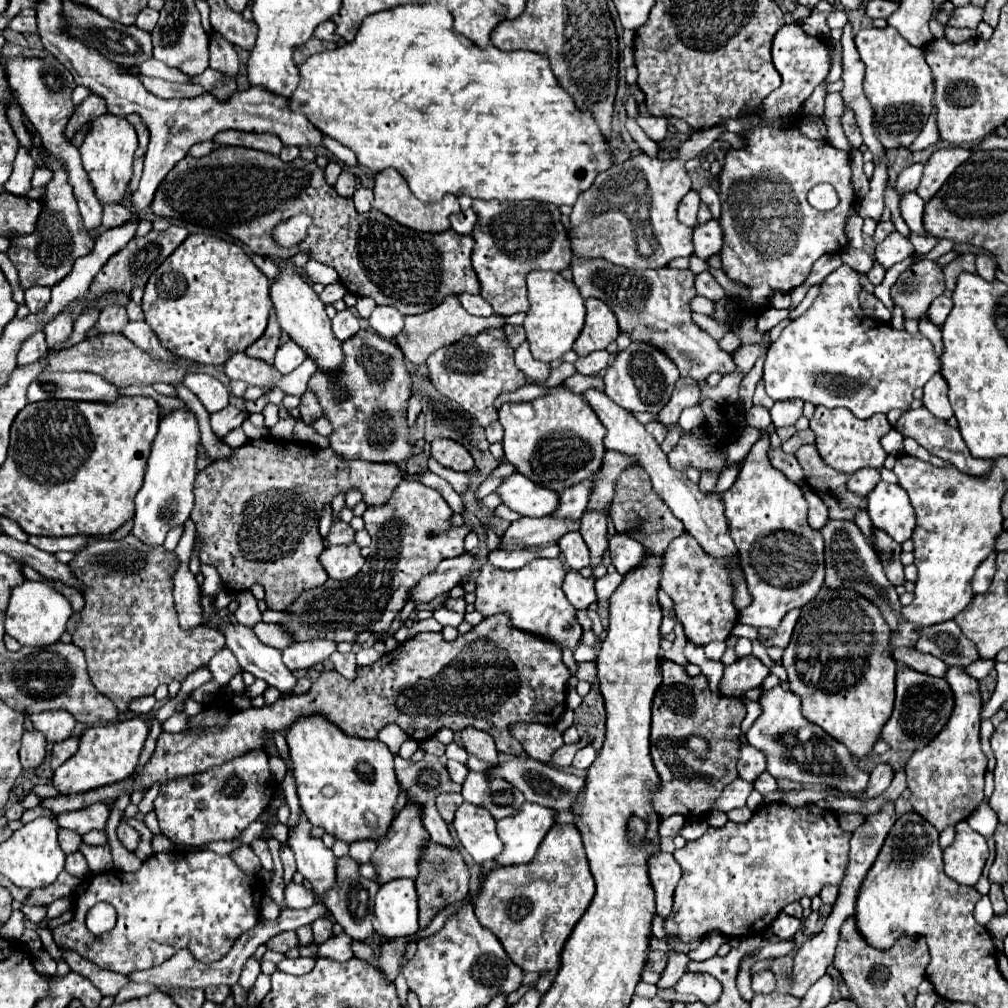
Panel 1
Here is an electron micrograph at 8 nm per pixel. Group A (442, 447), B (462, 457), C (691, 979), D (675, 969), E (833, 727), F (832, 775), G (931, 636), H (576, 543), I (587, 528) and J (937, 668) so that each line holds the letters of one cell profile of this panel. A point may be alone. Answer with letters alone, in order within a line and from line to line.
A B
C
D
E
F
G
H
I
J

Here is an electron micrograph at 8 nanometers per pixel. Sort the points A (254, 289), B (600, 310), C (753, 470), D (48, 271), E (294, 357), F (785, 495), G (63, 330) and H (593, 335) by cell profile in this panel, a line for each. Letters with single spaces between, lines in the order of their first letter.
A
B H
C F
D
E
G

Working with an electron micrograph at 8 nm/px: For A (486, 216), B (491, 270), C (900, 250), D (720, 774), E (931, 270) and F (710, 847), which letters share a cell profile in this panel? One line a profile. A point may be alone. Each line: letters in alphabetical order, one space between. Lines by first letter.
A B
C
D
E
F

